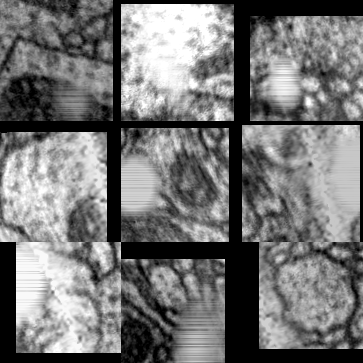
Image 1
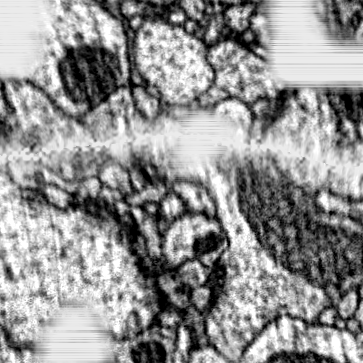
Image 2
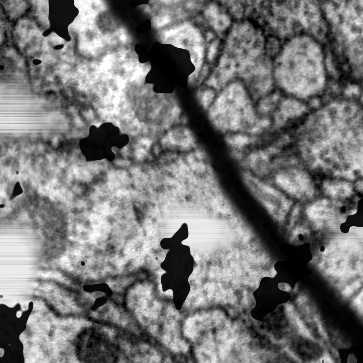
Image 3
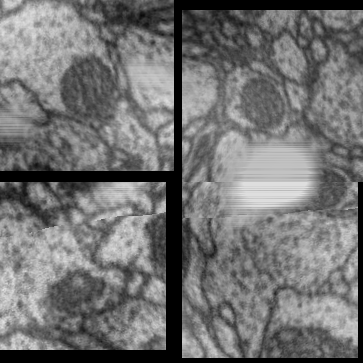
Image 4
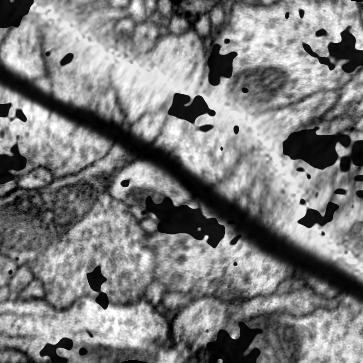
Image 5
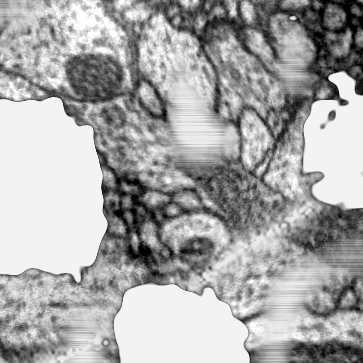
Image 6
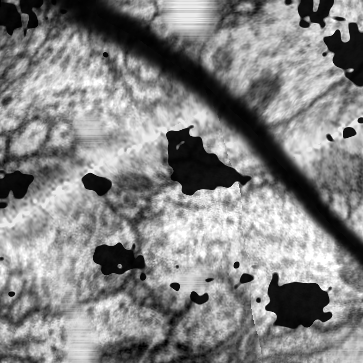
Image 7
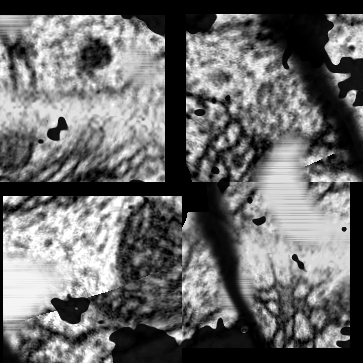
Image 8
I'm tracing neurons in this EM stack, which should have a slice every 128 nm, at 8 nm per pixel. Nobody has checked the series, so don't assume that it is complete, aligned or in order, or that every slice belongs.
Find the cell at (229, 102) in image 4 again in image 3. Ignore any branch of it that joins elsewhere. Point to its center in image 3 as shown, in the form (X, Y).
(242, 58)

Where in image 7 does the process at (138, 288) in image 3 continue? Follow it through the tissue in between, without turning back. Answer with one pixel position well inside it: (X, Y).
(215, 313)

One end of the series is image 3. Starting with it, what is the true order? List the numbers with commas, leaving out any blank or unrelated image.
3, 8, 7, 5, 6, 2, 1, 4

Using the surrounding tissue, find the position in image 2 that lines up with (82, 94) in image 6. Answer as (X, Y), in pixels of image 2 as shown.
(77, 91)

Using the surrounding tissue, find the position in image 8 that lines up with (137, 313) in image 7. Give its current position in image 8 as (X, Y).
(335, 172)

